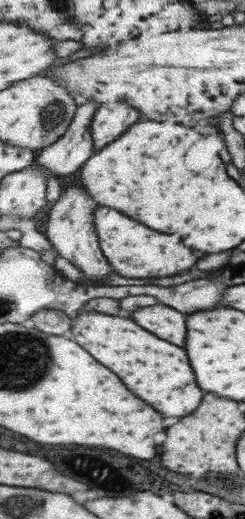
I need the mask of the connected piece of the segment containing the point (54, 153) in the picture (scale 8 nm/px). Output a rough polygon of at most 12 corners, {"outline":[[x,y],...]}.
{"outline":[[99,105],[78,106],[68,130],[36,164],[54,177],[82,170],[95,155]]}

